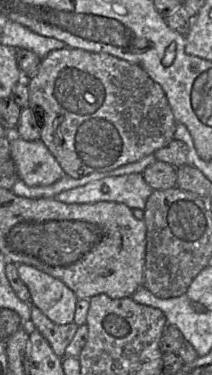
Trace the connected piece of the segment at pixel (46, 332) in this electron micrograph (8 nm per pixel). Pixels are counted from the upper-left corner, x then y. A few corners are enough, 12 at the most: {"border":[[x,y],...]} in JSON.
{"border":[[31,306],[30,329],[65,357],[78,325],[58,325]]}

